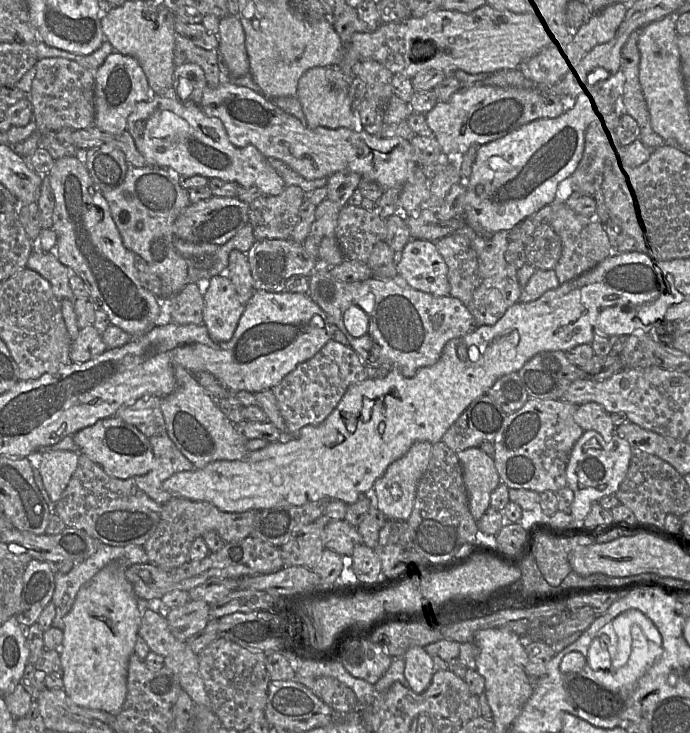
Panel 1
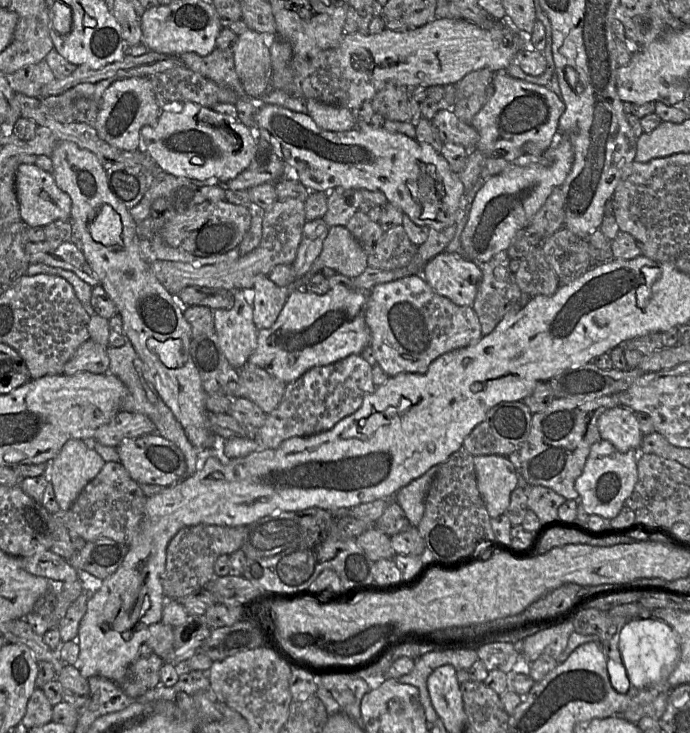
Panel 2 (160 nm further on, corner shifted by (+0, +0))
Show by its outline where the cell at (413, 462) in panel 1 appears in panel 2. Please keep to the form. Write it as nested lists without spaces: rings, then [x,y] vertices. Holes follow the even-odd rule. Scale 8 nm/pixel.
[[[439,465],[431,467],[422,476],[401,488],[393,497],[413,526],[418,526],[423,517],[427,492],[438,469]]]

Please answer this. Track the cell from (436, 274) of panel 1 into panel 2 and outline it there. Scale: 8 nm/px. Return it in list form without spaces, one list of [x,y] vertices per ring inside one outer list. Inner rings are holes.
[[[442,252],[427,262],[421,277],[437,294],[458,306],[472,307],[482,272],[474,261]]]

